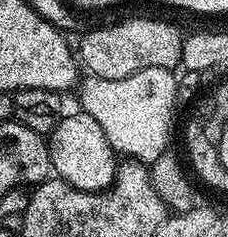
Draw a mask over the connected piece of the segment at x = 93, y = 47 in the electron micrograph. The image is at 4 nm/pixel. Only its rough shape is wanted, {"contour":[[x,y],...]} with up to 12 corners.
{"contour":[[123,19],[77,43],[97,79],[180,66],[184,32]]}

